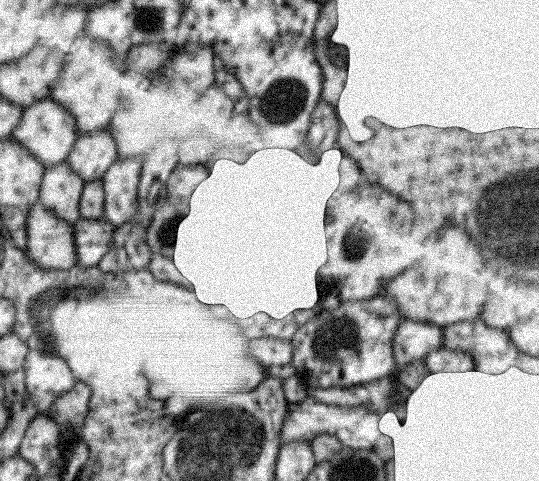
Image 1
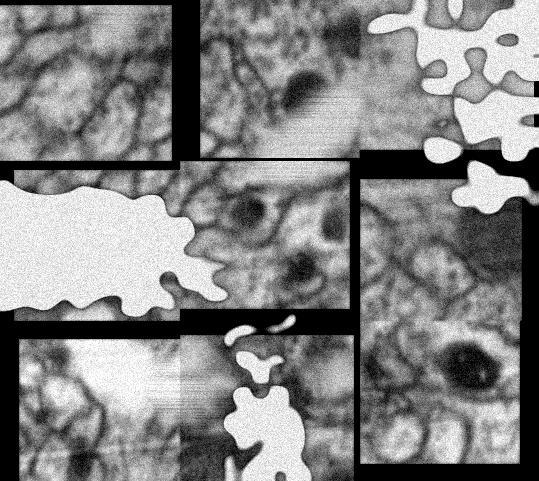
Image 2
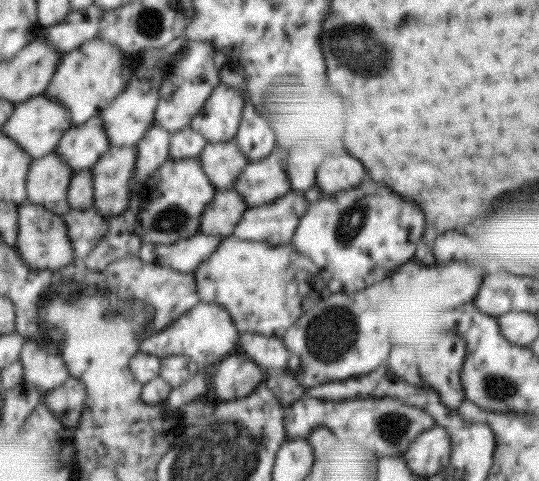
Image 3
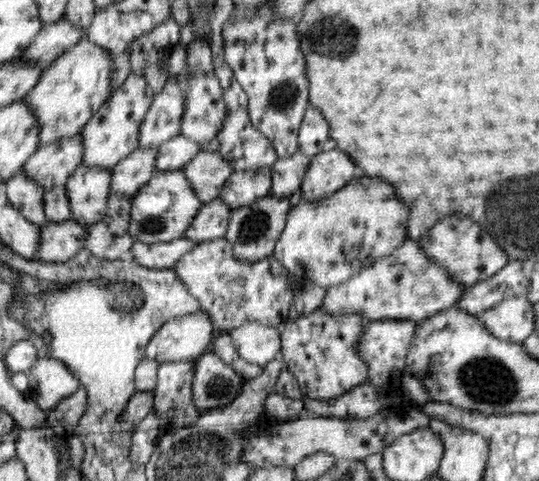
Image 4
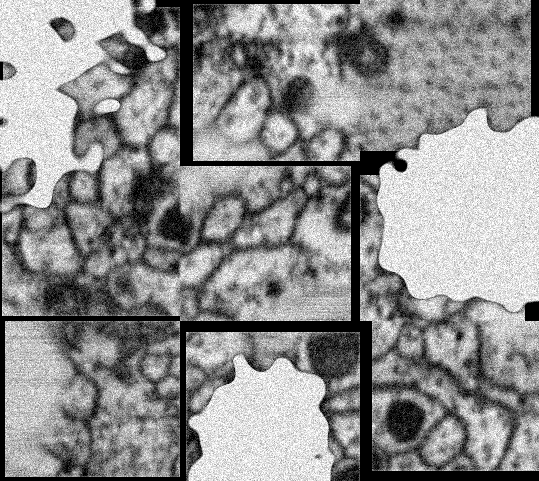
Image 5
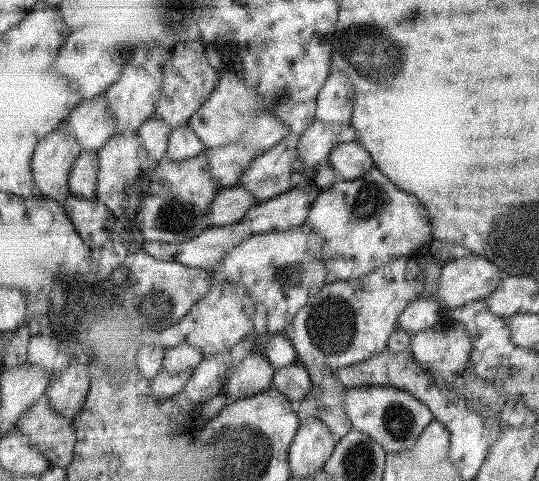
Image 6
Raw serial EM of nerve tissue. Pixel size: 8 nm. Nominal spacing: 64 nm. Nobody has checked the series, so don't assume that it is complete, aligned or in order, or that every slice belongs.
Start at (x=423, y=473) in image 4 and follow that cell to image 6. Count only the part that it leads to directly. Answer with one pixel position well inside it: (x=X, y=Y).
(x=434, y=446)

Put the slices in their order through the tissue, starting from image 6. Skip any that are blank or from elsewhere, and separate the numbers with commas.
6, 5, 3, 1, 2, 4

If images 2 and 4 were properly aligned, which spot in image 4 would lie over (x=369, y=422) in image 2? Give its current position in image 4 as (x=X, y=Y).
(x=387, y=442)

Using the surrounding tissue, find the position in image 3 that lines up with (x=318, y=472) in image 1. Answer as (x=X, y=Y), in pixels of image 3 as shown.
(x=314, y=474)

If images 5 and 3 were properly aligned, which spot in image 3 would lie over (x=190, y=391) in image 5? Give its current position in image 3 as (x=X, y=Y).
(x=178, y=378)

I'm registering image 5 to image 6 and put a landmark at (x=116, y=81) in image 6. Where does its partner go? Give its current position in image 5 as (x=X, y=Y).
(x=128, y=92)

